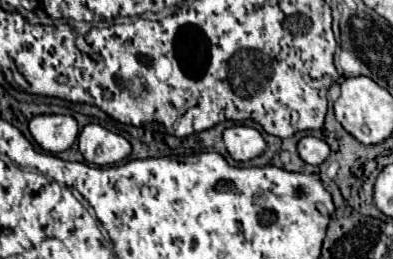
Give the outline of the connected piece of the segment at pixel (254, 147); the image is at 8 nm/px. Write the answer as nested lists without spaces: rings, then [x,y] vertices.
[[[231,126],[223,132],[223,142],[231,154],[233,160],[237,162],[247,162],[263,154],[267,142],[263,134],[251,126]]]

